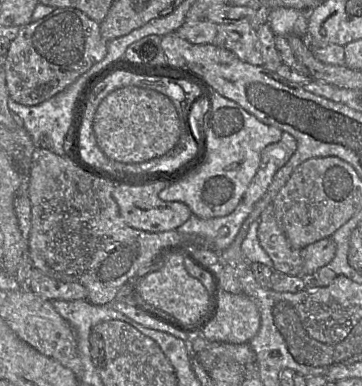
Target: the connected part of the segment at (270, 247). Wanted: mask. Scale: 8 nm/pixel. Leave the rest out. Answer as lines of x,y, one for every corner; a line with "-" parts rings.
273,204
259,217
258,240
273,262
273,271
290,276
301,276
303,259
301,249
295,248
277,223

